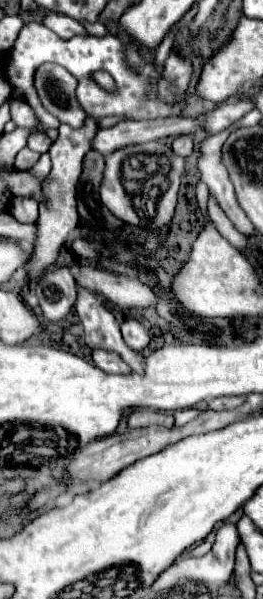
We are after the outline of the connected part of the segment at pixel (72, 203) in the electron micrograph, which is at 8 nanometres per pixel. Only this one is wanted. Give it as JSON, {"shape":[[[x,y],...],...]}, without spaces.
{"shape":[[[92,117],[86,119],[86,125],[82,129],[72,129],[72,127],[66,127],[66,125],[58,127],[60,135],[58,135],[58,139],[54,141],[54,145],[50,149],[52,171],[50,171],[50,179],[44,187],[44,193],[46,193],[50,203],[40,207],[40,217],[36,221],[38,237],[36,237],[36,243],[34,243],[34,255],[28,263],[28,275],[32,279],[38,279],[44,273],[44,269],[50,267],[56,261],[58,251],[66,243],[68,233],[80,221],[78,211],[76,211],[76,195],[74,195],[76,193],[76,181],[82,173],[82,157],[90,151],[90,141],[94,139],[96,131],[98,131],[98,127],[96,127],[96,121]]]}

